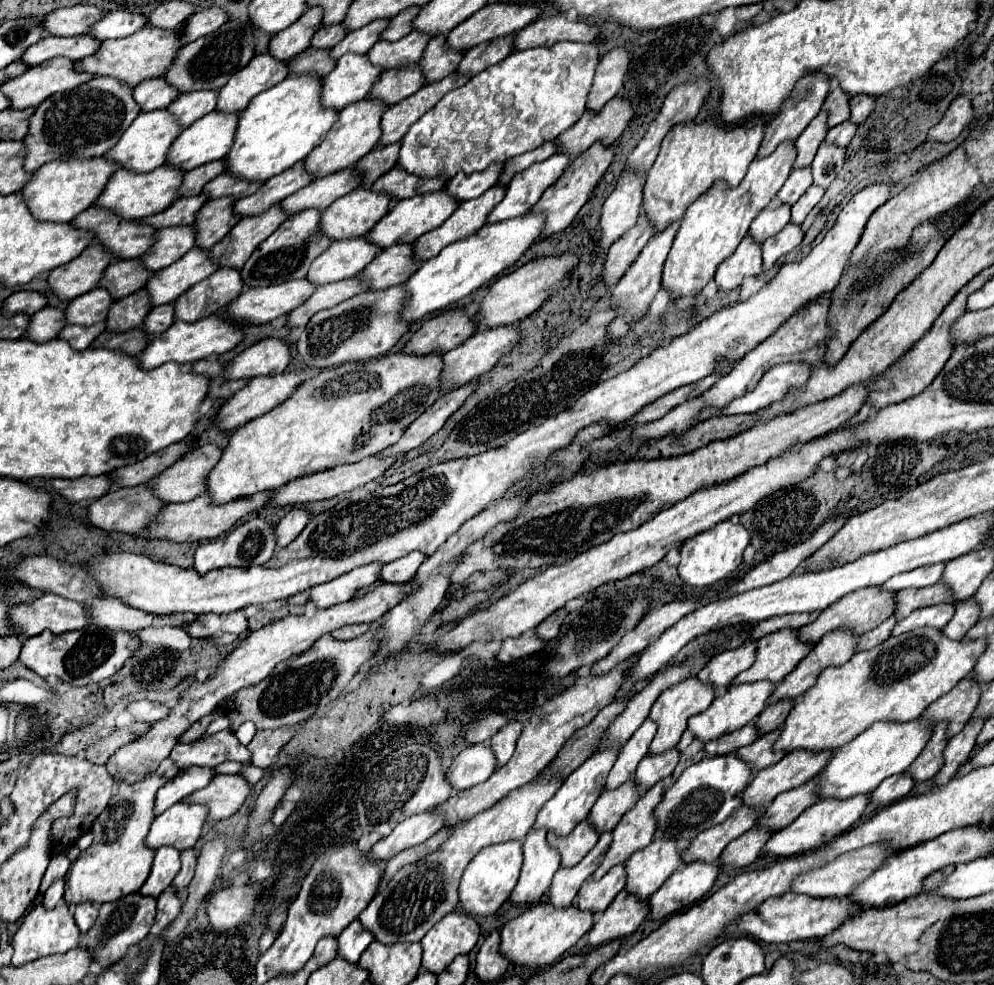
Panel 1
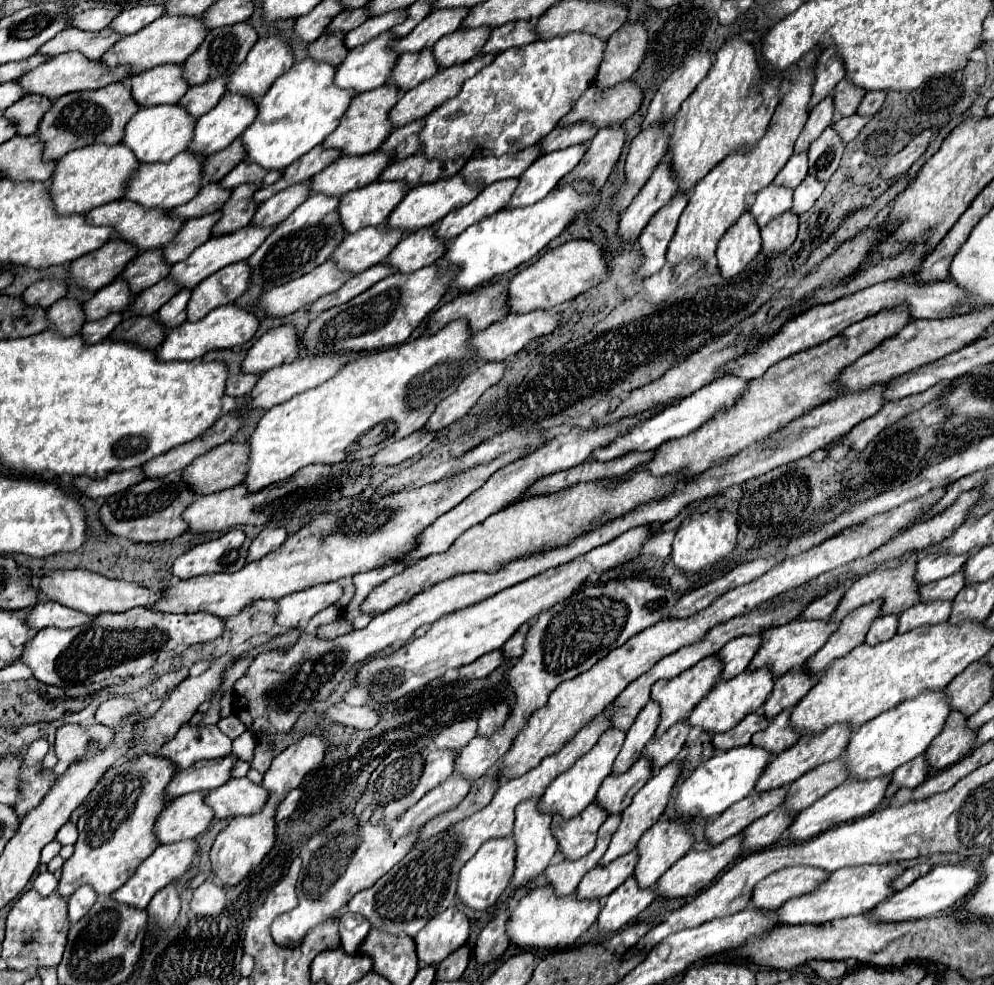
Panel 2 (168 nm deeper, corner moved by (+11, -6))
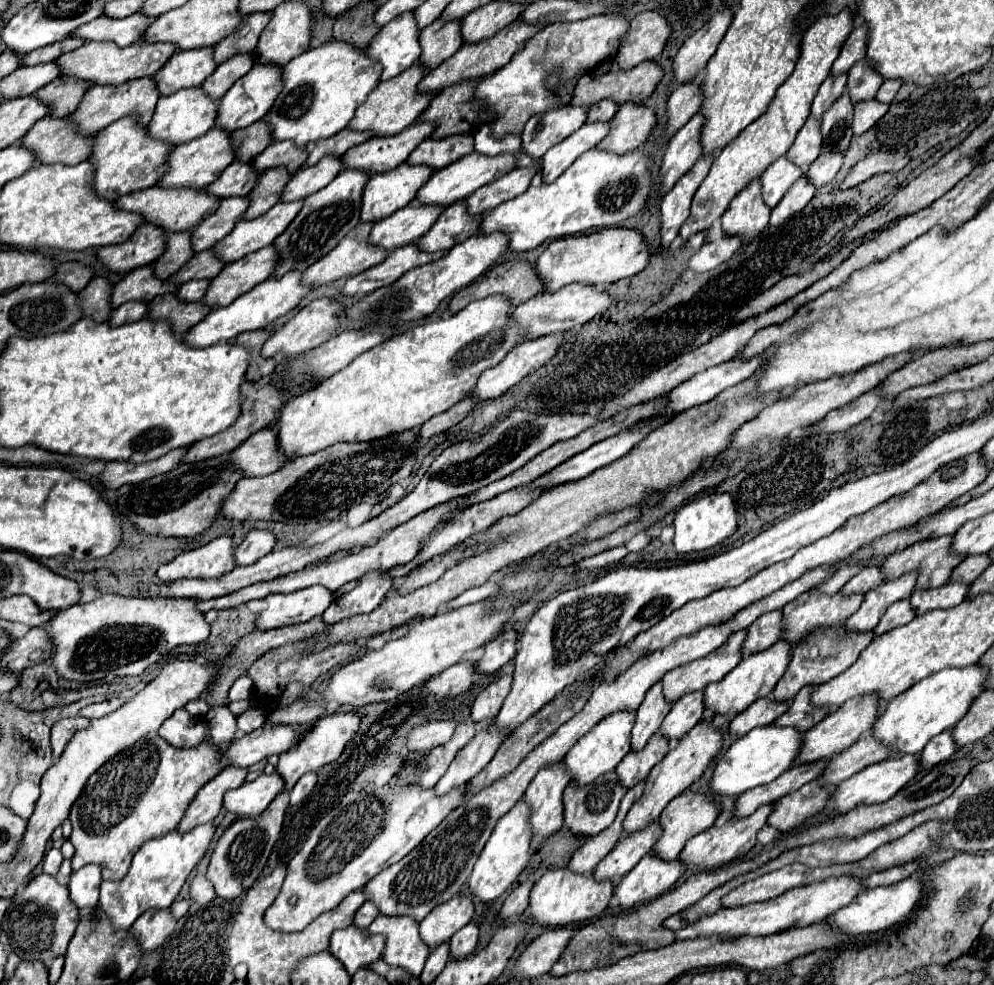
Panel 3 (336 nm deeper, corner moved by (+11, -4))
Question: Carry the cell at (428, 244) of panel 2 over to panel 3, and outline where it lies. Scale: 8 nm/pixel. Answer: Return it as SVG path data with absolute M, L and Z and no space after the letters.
M454 202L450 204L442 216L436 220L436 224L426 232L422 238L416 240L418 248L424 252L438 252L438 250L450 250L458 242L464 242L466 238L478 234L478 224L482 224L482 216L470 216L466 212L466 202Z

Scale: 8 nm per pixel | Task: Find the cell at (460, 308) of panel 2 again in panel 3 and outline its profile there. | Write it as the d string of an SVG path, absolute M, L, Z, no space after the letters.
M508 260L492 266L476 282L462 288L450 302L452 312L460 312L472 300L482 300L492 294L506 294L512 306L518 306L542 292L542 280L528 260Z

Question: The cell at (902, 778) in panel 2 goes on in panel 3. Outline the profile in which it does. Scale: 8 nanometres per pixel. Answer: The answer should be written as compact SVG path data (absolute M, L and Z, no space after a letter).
M946 730L946 732L940 732L938 736L934 736L934 740L930 740L930 744L926 744L926 748L920 754L920 762L924 768L936 766L938 762L948 760L956 752L958 752L958 746L954 744L952 730Z

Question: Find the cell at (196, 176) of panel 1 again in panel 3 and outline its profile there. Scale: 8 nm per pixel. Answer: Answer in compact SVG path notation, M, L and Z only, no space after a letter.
M258 120L238 132L232 132L232 142L236 148L236 160L252 162L254 156L268 148L270 140L270 126L266 120Z

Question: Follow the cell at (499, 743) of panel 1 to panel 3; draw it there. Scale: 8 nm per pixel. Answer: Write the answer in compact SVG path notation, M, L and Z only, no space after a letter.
M512 672L500 674L500 678L496 678L490 686L486 686L478 694L478 698L472 704L470 718L474 722L486 722L498 716L498 708L502 708L502 702L508 696L510 686L512 686Z

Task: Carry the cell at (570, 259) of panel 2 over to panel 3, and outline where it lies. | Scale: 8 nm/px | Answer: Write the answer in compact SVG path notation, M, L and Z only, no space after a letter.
M606 228L588 236L570 236L550 242L536 262L536 270L546 284L542 292L556 292L558 288L572 282L592 284L600 288L604 284L612 284L642 272L642 268L648 264L648 258L650 252L642 232L630 228Z

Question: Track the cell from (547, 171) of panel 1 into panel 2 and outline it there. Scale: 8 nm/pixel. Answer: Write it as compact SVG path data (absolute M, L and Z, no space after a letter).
M578 144L578 146L570 146L564 150L540 156L518 178L518 188L514 190L506 208L522 208L522 206L532 206L540 202L546 194L550 194L556 188L558 180L566 176L580 162L586 148L588 144Z

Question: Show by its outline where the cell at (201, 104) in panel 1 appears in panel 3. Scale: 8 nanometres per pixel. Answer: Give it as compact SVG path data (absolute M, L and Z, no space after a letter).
M252 54L232 56L232 60L226 60L226 64L220 64L212 72L212 76L204 80L202 88L214 98L222 98L238 78L250 72L250 68L254 66L254 60L250 60L250 56Z

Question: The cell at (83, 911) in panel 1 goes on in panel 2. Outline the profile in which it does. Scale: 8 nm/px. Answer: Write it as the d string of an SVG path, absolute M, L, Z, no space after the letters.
M82 886L80 890L76 890L70 898L68 898L68 918L70 922L78 922L88 910L90 906L96 902L96 894L90 886Z

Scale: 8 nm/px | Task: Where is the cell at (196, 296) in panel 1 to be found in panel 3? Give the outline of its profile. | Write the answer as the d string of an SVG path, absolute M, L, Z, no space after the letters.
M266 246L254 254L240 258L238 262L230 262L216 278L212 278L204 302L214 308L228 306L234 298L246 294L256 284L270 278L276 264L278 252L274 246Z

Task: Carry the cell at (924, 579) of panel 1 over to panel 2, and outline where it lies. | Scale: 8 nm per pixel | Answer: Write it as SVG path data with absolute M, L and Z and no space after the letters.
M932 554L918 562L916 566L916 584L930 584L934 580L942 580L962 568L962 564L968 560L970 554L962 556L950 556L950 554Z

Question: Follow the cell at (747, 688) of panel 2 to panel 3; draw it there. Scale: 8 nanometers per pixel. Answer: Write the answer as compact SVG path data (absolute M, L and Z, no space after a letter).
M778 640L774 646L770 646L768 650L764 652L756 652L754 656L748 656L744 658L734 670L730 670L720 682L714 682L710 686L706 686L704 690L704 702L706 702L706 708L714 708L716 714L726 714L730 710L736 710L736 712L744 712L752 702L756 702L758 698L764 698L768 696L778 680L784 676L786 668L788 668L788 662L790 662L790 650L792 646L784 640Z

